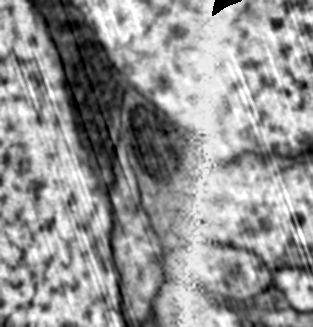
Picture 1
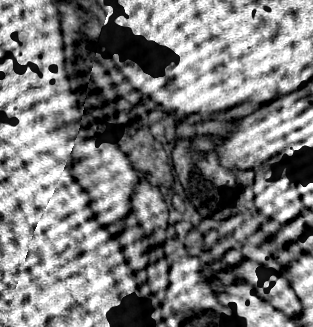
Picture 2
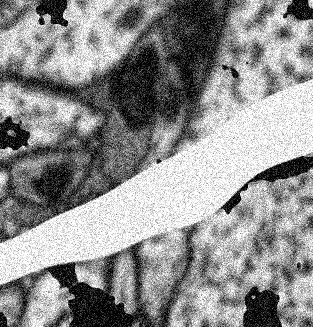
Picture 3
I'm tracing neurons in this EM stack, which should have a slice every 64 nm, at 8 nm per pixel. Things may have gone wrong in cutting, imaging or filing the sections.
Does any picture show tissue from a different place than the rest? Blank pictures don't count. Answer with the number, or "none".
none

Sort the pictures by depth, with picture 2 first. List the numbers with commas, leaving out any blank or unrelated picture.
2, 3, 1

